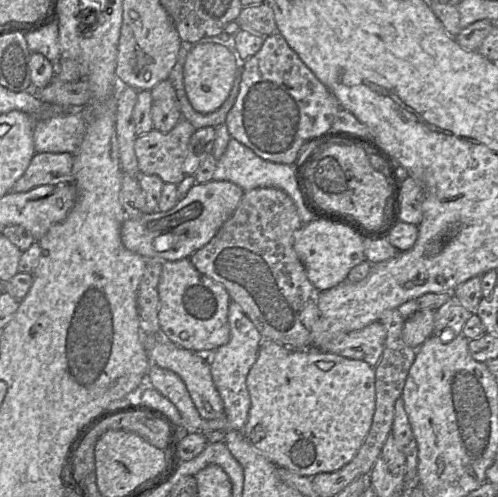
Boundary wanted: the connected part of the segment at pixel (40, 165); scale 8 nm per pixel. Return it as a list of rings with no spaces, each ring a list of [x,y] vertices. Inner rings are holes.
[[[36,153],[12,191],[23,193],[42,185],[73,182],[74,159],[70,153]]]

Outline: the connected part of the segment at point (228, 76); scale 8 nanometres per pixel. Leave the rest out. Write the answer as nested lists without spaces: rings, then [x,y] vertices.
[[[210,42],[194,44],[183,70],[184,86],[192,107],[202,114],[216,111],[229,96],[236,72],[237,58],[227,47]]]

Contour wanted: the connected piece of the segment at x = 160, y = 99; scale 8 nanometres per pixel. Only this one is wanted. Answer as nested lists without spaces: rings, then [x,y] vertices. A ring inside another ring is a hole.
[[[164,80],[153,87],[150,92],[153,129],[167,133],[182,119],[175,89],[169,80]]]

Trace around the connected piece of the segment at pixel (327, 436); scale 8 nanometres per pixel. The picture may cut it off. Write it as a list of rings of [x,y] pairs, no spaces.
[[[263,339],[258,357],[247,376],[251,407],[242,433],[247,441],[277,467],[313,478],[349,463],[362,446],[375,411],[375,371],[361,360],[317,349],[286,348]]]

